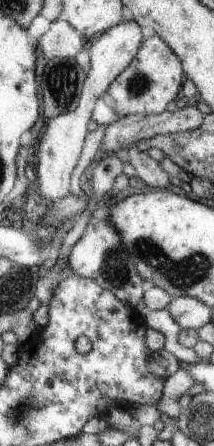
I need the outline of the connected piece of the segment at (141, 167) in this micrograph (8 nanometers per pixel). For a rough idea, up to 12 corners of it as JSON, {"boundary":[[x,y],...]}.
{"boundary":[[136,145],[129,163],[148,189],[174,183],[160,163]]}

